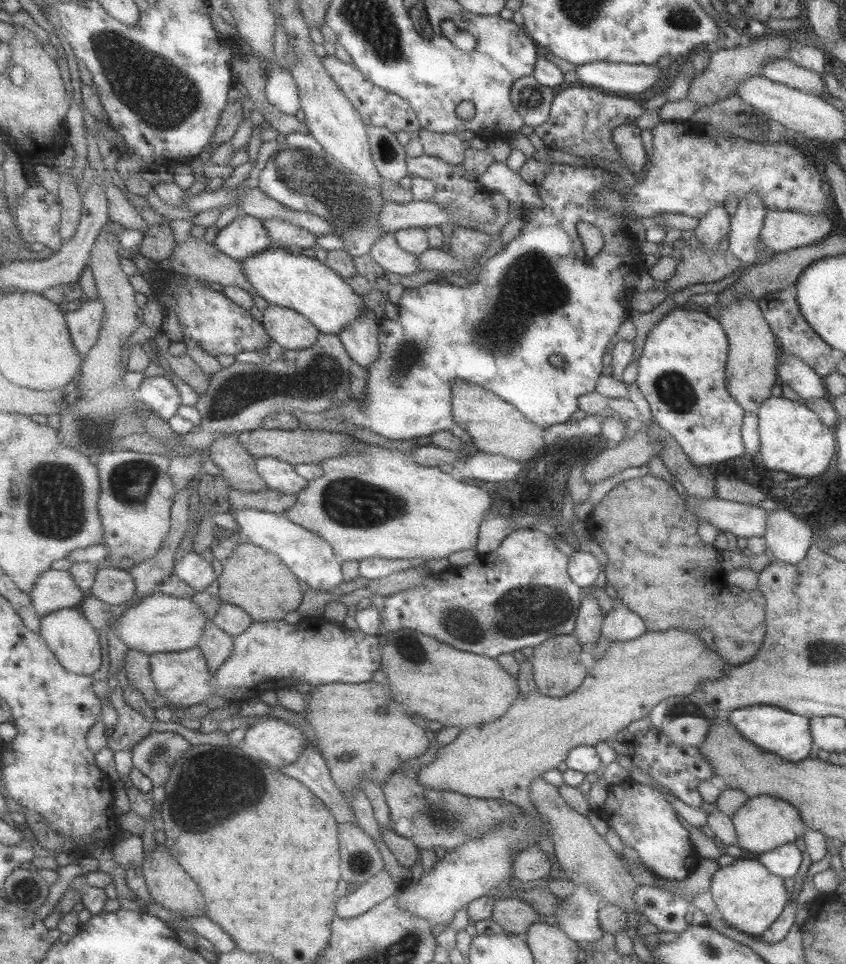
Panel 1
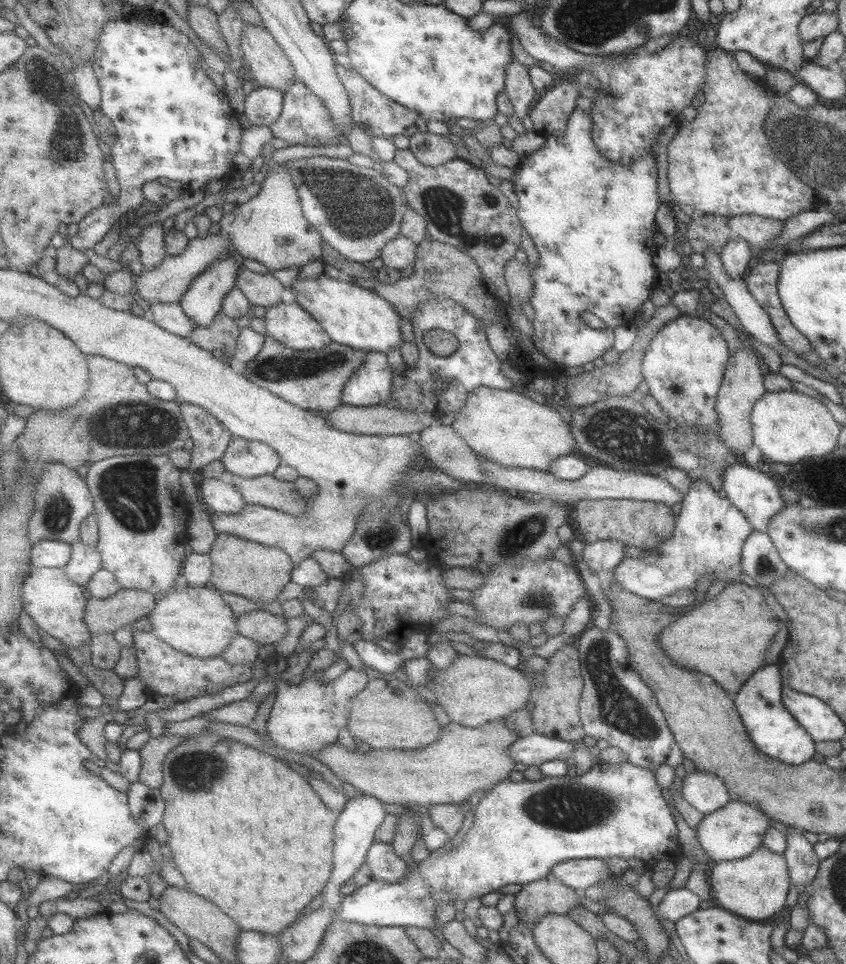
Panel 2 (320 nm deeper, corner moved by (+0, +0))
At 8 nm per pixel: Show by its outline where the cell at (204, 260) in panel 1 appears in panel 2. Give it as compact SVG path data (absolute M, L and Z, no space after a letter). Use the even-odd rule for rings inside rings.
M243 269L239 271L236 286L247 295L253 305L262 306L266 310L283 303L285 286L271 272L259 274Z

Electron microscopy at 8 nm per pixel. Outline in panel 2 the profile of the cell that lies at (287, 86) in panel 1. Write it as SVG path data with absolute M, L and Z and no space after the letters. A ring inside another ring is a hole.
M259 87L245 97L245 113L253 125L271 126L283 113L285 92Z

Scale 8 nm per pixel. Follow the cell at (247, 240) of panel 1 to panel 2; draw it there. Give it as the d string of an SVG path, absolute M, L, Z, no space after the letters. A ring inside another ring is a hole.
M228 254L228 256L224 256L219 262L216 262L212 268L196 278L196 281L191 285L185 298L180 303L197 327L209 327L220 316L224 308L225 297L236 287L238 275L237 260Z

